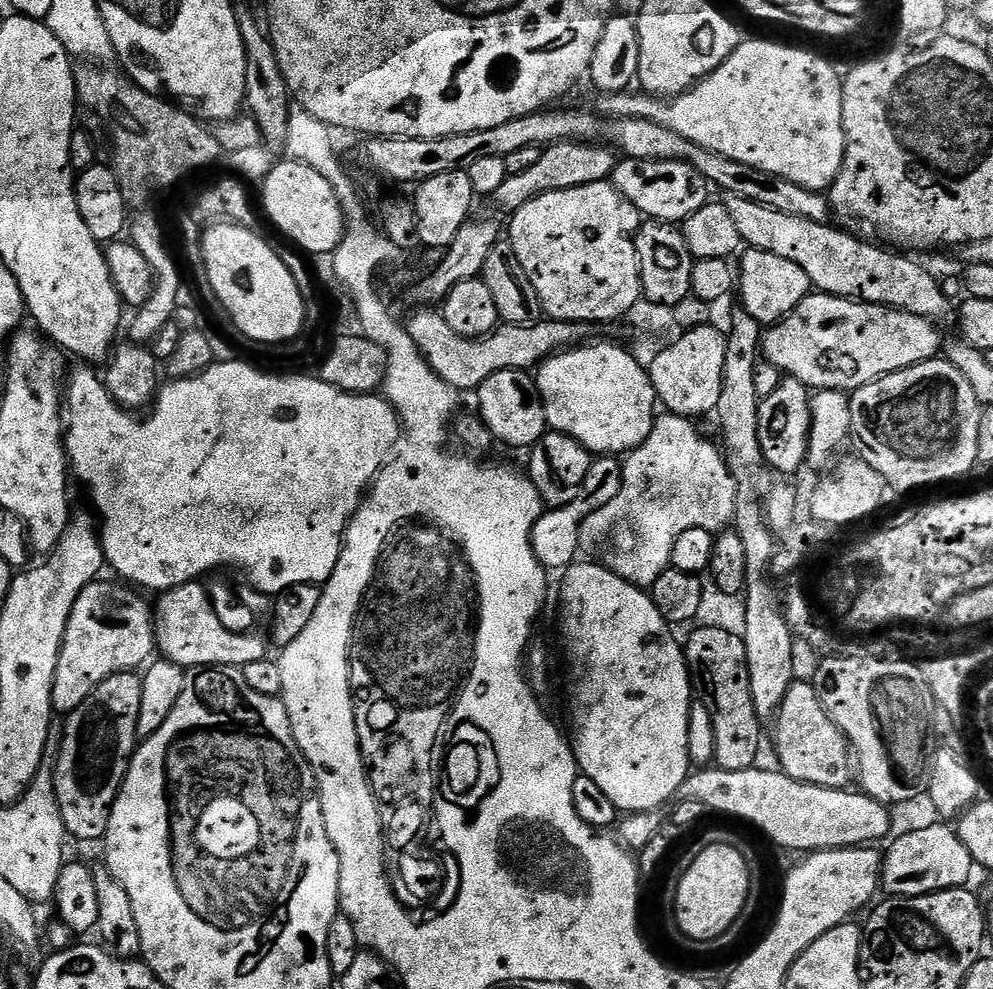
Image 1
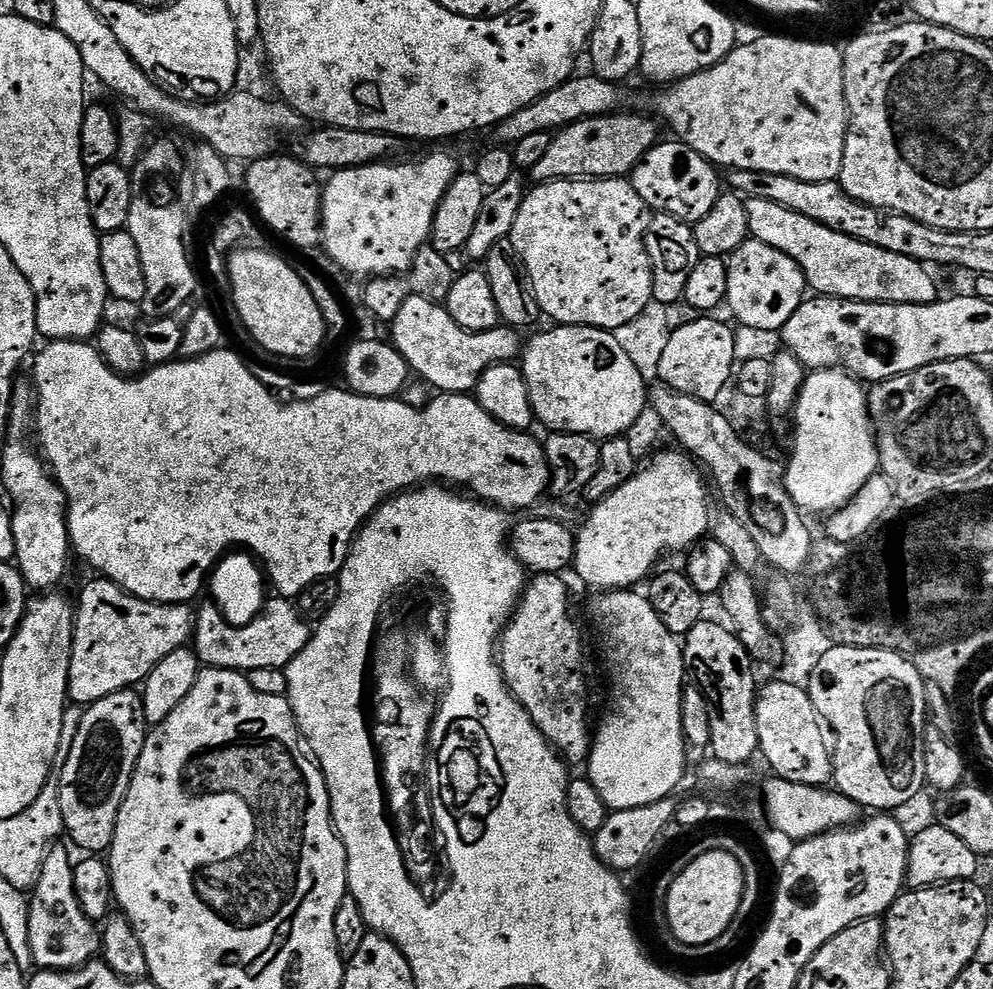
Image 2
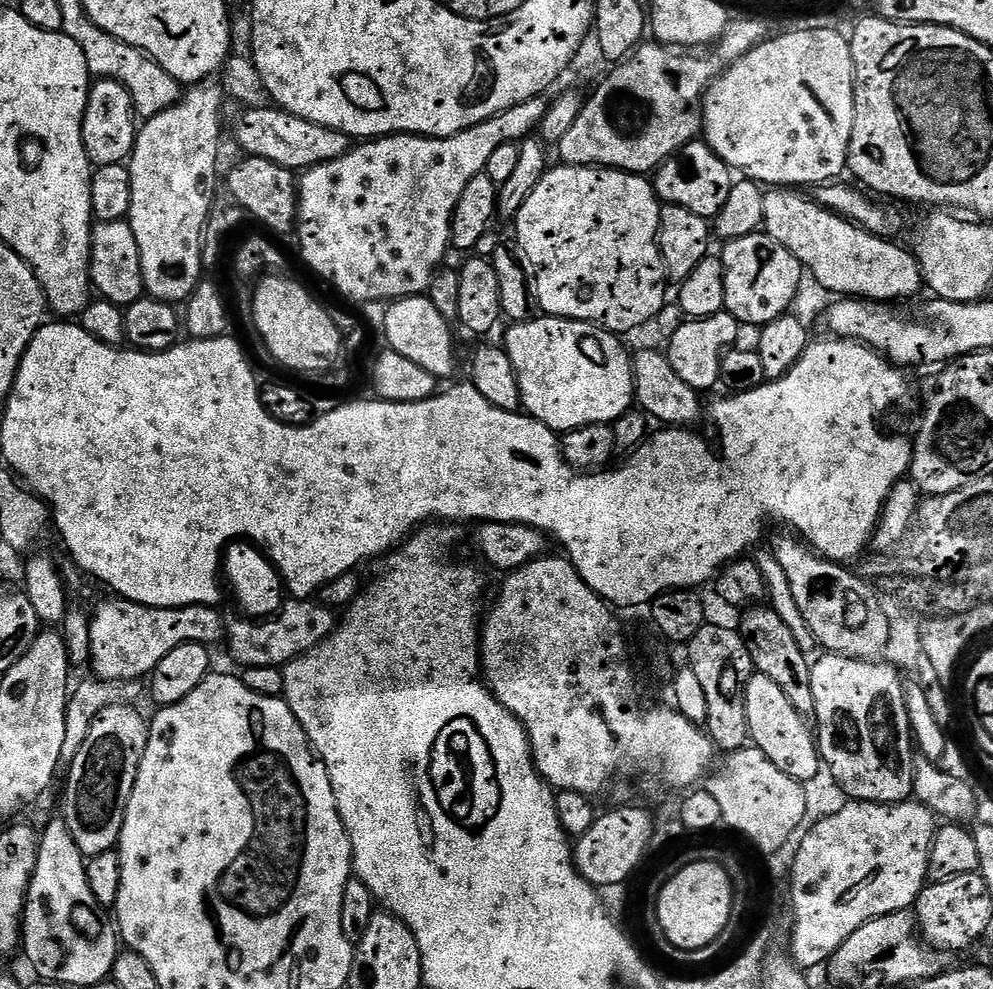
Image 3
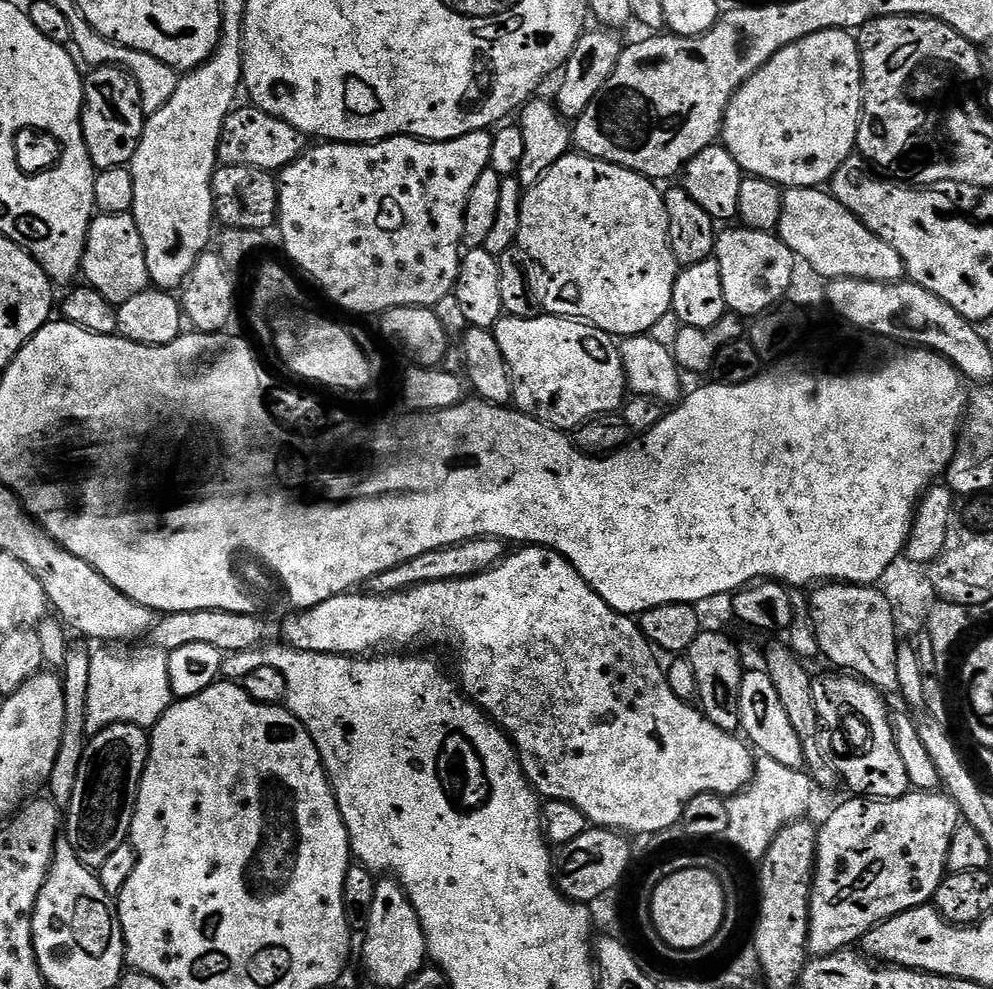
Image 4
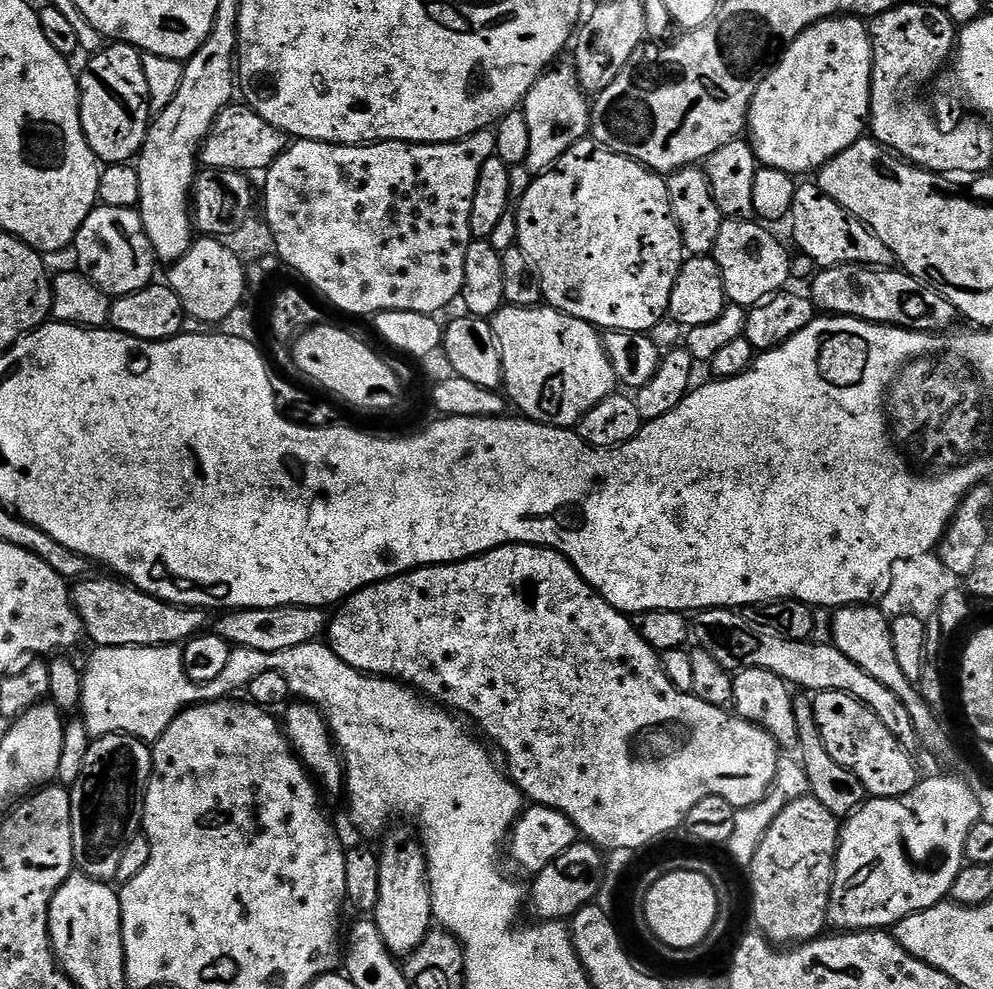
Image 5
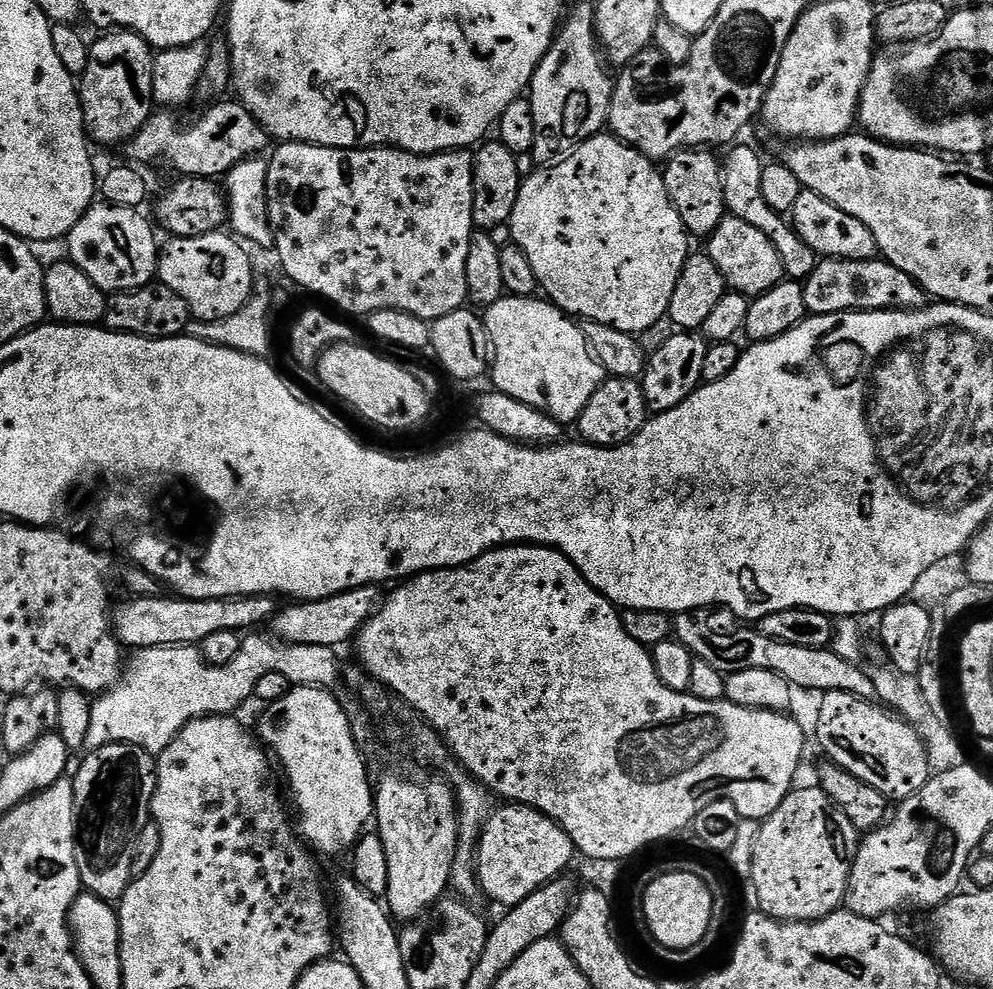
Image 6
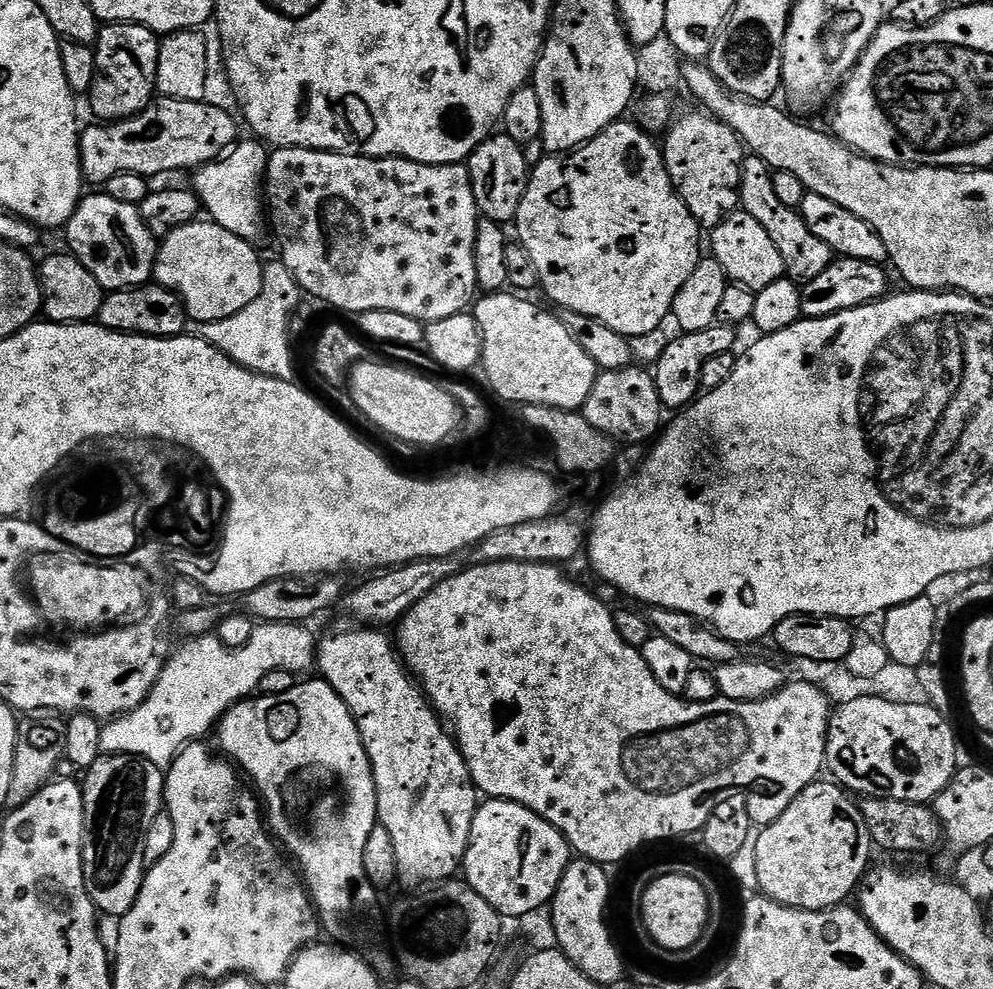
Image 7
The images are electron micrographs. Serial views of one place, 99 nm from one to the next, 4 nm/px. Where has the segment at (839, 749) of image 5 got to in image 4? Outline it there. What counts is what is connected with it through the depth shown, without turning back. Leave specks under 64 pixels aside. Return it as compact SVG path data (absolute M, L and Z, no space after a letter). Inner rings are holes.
M848 674L832 675L836 676L813 679L812 685L820 723L826 733L826 748L839 779L843 783L845 780L860 798L893 800L905 796L910 791L908 775L898 754L890 708L884 705L885 697L859 678Z

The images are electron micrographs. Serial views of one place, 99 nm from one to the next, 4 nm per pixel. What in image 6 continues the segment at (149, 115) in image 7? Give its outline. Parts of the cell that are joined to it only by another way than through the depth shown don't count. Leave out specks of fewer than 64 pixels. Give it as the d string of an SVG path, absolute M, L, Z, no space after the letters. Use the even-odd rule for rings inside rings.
M239 102L216 104L206 109L204 117L197 124L190 125L185 132L172 116L175 115L168 110L153 111L148 121L123 145L122 151L129 156L125 157L140 166L161 160L180 176L220 178L234 165L259 157L263 153L260 151L270 143L264 127Z

